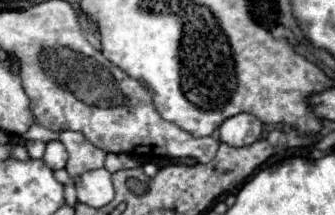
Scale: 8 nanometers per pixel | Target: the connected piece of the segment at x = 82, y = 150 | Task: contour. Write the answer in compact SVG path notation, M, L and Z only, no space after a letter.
M60 132L60 142L66 146L70 154L66 170L72 176L78 176L78 172L86 172L86 168L104 166L106 152L88 142L80 132Z

